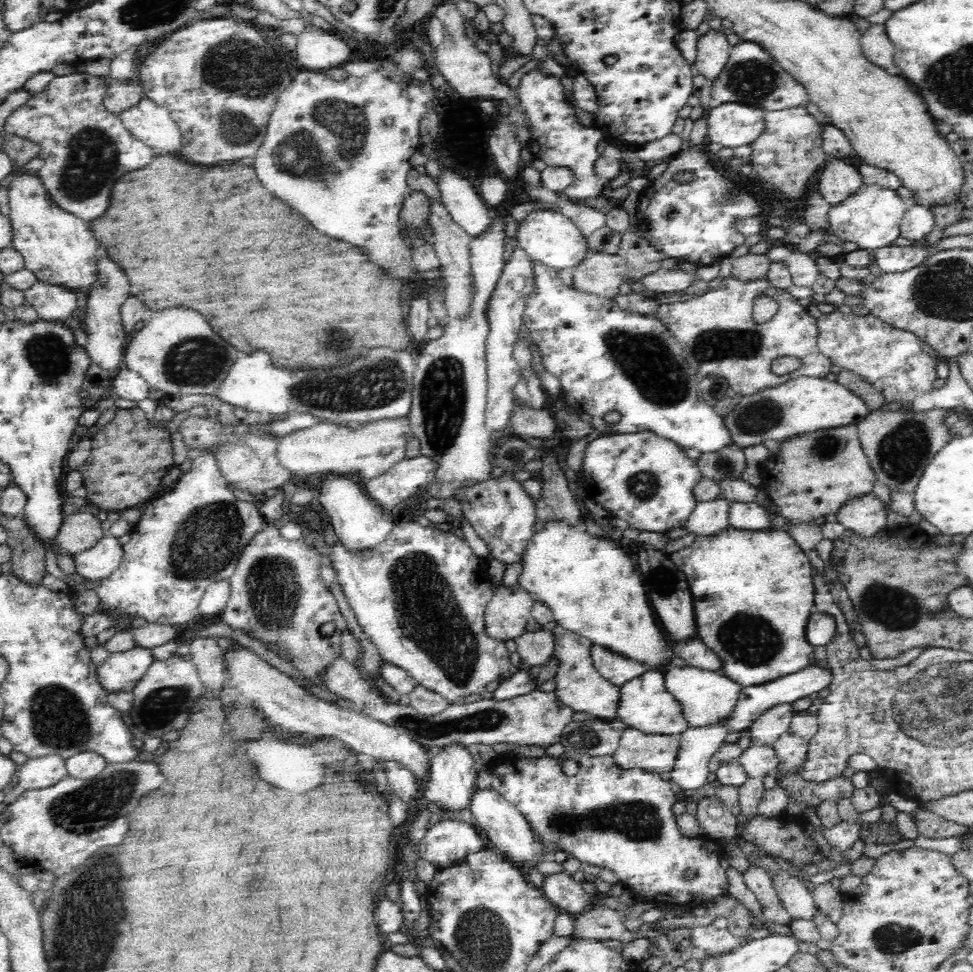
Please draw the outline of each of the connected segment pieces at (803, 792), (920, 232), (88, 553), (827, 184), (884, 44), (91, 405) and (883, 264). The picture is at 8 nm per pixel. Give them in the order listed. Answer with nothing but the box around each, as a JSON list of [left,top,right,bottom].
[[771,711,857,808],[900,202,934,240],[73,536,123,582],[818,158,863,204],[861,24,899,75],[80,363,113,410],[870,246,928,274]]

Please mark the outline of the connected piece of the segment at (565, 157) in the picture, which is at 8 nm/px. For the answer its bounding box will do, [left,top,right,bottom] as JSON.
[518,68,608,202]

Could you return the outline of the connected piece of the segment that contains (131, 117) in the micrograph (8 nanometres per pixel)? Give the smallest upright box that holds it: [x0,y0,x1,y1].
[119,96,182,156]

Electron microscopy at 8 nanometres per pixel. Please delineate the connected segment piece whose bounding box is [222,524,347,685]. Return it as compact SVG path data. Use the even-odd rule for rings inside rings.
M265 524L241 553L234 575L229 578L231 594L222 620L232 629L243 630L244 633L261 642L272 642L285 646L296 660L292 662L294 669L309 679L309 682L320 685L323 673L328 666L341 654L341 634L347 630L346 621L340 613L335 597L320 579L322 566L321 555L303 539L285 540L280 534L280 526ZM332 622L336 626L330 638L320 635L320 626Z

